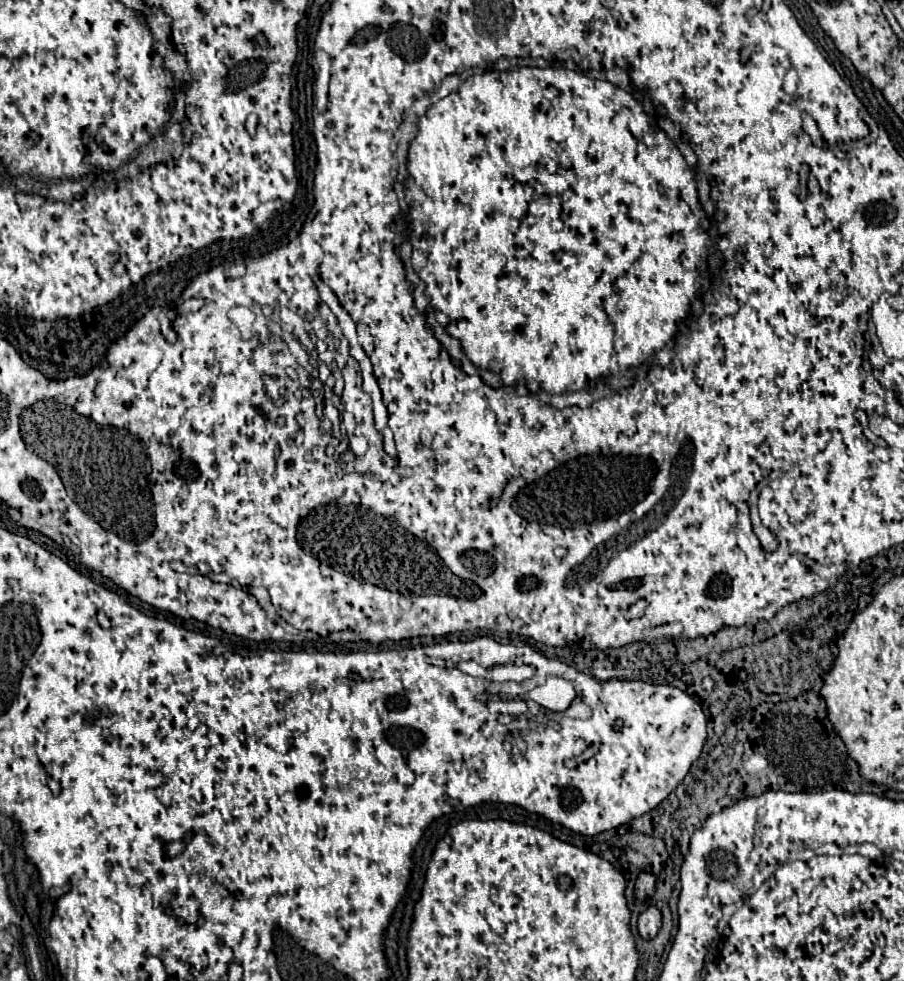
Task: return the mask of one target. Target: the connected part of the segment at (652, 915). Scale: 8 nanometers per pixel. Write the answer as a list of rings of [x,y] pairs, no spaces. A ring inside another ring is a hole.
[[[649,906],[647,910],[643,910],[637,918],[637,930],[639,930],[639,936],[649,940],[649,938],[655,938],[657,932],[661,928],[661,912],[655,908],[655,906]]]

